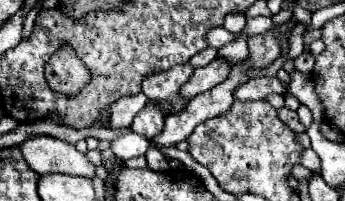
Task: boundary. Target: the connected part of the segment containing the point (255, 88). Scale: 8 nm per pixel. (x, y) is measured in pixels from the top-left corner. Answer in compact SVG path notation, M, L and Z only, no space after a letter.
M252 78L234 90L234 100L238 100L238 102L262 100L264 96L268 96L272 92L276 92L276 94L286 92L286 88L282 86L282 82L278 78Z

